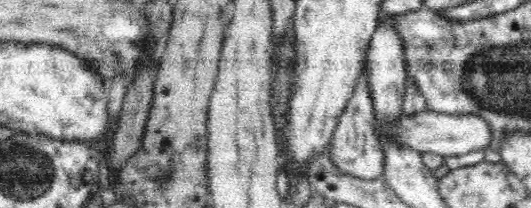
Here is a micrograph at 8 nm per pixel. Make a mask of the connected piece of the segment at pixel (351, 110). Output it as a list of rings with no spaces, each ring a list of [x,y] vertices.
[[[363,69],[360,78],[358,78],[358,84],[352,92],[352,98],[348,100],[346,108],[342,110],[342,114],[338,118],[338,124],[333,132],[327,154],[332,165],[342,173],[355,178],[374,180],[384,173],[385,154],[379,135],[375,133],[376,116],[368,85],[365,69]]]

